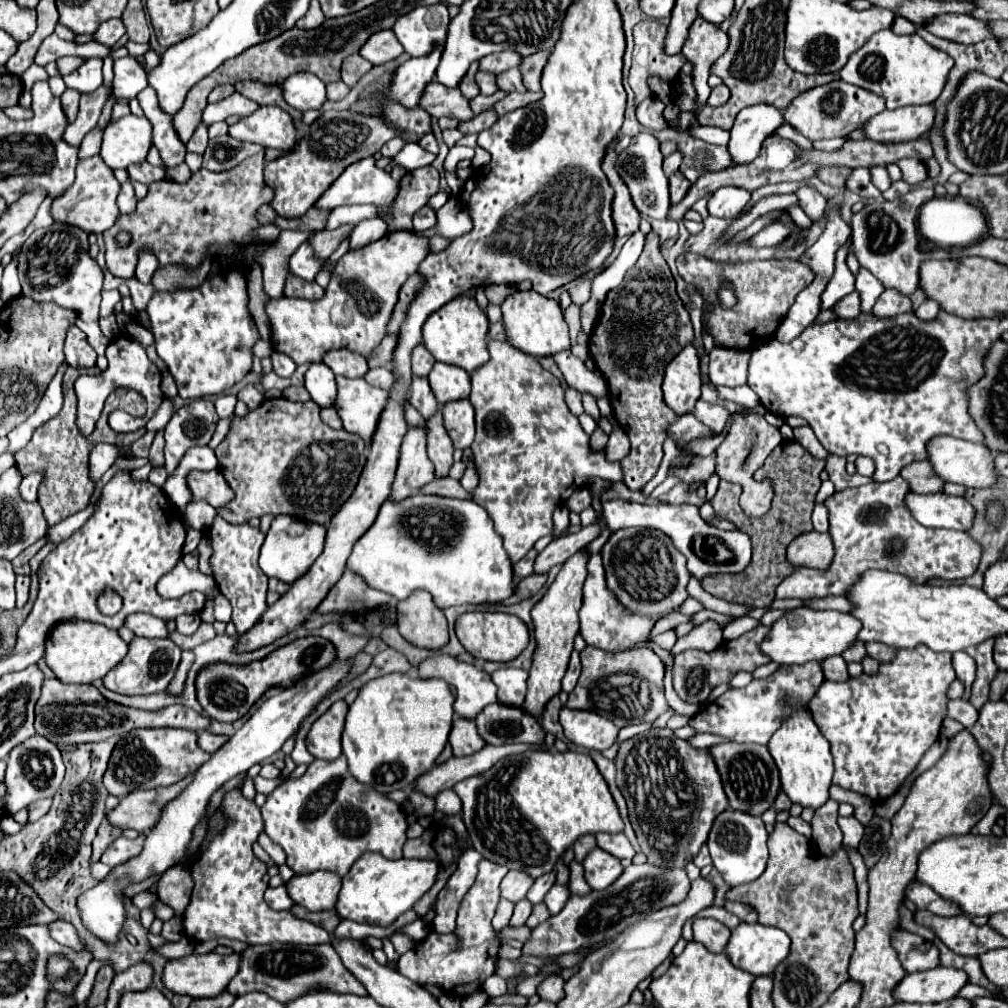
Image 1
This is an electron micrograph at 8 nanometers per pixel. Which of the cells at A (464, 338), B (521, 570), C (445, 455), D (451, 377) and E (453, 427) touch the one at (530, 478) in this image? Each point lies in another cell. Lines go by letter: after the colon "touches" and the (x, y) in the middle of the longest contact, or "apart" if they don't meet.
A: touches (489, 357)
B: touches (524, 556)
C: apart
D: touches (470, 386)
E: touches (474, 421)

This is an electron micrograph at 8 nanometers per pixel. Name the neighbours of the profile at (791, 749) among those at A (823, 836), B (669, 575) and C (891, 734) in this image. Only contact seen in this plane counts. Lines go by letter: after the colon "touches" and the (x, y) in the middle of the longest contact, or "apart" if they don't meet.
A: touches (822, 804)
B: apart
C: touches (826, 741)

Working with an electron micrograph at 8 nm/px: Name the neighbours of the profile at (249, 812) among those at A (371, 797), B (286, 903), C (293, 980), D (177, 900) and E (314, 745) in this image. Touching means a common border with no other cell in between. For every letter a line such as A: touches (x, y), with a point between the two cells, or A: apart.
A: touches (263, 819)
B: touches (269, 905)
C: touches (290, 943)
D: touches (190, 892)
E: apart

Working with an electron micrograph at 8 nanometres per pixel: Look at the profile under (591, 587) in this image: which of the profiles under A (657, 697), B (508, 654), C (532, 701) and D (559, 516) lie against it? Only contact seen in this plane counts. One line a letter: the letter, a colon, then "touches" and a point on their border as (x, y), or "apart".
A: touches (605, 649)
B: apart
C: touches (582, 593)
D: apart

